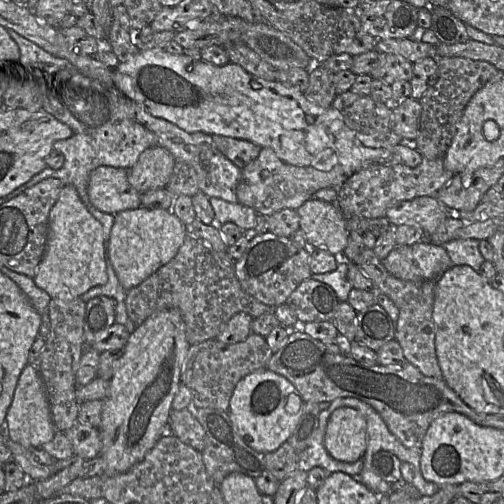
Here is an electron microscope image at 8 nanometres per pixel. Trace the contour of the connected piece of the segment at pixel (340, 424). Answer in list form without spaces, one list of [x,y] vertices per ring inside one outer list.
[[[341,407],[329,417],[324,446],[334,459],[355,462],[364,456],[367,447],[367,423],[355,409]]]

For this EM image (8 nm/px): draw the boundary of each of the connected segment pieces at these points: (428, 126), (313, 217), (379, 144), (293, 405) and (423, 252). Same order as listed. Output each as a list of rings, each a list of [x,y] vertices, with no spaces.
[[[438,57],[438,79],[422,98],[418,136],[411,145],[427,159],[444,158],[456,134],[458,122],[473,97],[499,70],[489,62],[464,57]]]
[[[311,198],[296,212],[300,218],[299,229],[309,248],[321,248],[334,256],[344,251],[350,232],[336,203]]]
[[[350,90],[337,94],[332,107],[343,116],[344,122],[362,145],[369,148],[388,148],[402,142],[391,128],[392,104],[358,95]]]
[[[260,369],[237,383],[227,414],[243,441],[253,450],[266,454],[277,450],[293,434],[303,402],[297,389],[285,377],[269,369]]]
[[[426,240],[412,245],[396,245],[382,264],[394,277],[415,282],[438,280],[454,265],[443,245]]]

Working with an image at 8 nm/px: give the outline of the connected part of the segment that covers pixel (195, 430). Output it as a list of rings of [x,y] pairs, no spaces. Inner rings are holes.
[[[172,410],[168,423],[172,436],[200,453],[203,451],[206,444],[205,432],[188,410]]]

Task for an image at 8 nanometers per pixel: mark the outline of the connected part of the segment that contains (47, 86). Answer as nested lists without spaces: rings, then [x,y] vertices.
[[[7,29],[10,36],[18,44],[22,51],[22,59],[19,64],[19,69],[30,77],[43,92],[42,108],[53,115],[57,120],[69,126],[73,132],[68,139],[58,140],[54,142],[53,149],[64,156],[64,163],[60,169],[54,170],[51,168],[44,168],[42,171],[34,175],[26,186],[32,187],[38,182],[46,178],[57,178],[63,185],[73,185],[78,195],[86,206],[87,210],[100,222],[103,228],[104,239],[104,260],[106,264],[106,272],[108,275],[107,283],[103,286],[93,287],[85,292],[80,298],[87,303],[90,299],[98,296],[106,296],[115,301],[115,321],[123,325],[131,334],[136,326],[128,317],[125,299],[127,291],[120,285],[119,280],[114,272],[112,264],[108,256],[108,242],[110,232],[114,224],[114,215],[104,213],[96,209],[90,202],[88,197],[88,183],[91,172],[101,166],[110,166],[114,168],[130,169],[138,160],[140,154],[151,147],[162,147],[168,150],[175,161],[187,163],[196,172],[198,179],[199,192],[203,193],[209,198],[209,203],[214,211],[214,222],[218,226],[232,222],[236,224],[245,233],[251,234],[256,224],[257,213],[254,209],[238,203],[236,196],[236,187],[241,177],[241,170],[228,160],[215,146],[211,135],[204,132],[188,133],[178,128],[176,125],[161,119],[156,118],[142,109],[139,105],[132,103],[117,93],[114,87],[114,72],[113,72],[113,88],[110,86],[102,86],[95,78],[87,73],[89,69],[85,66],[77,66],[75,63],[62,60],[33,43],[32,41],[21,36],[17,32]]]

